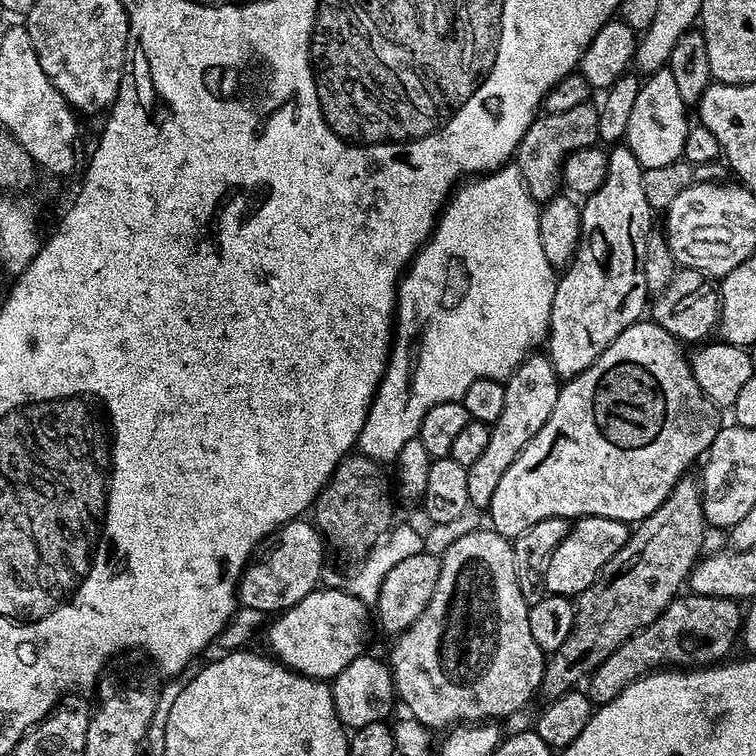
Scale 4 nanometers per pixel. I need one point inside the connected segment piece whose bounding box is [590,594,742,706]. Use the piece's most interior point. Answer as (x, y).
(694, 630)

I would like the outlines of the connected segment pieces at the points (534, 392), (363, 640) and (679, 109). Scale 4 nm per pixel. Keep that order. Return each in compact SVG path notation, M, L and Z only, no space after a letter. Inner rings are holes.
M536 355L527 356L508 377L504 386L506 403L501 416L492 425L486 451L478 458L478 462L474 462L474 466L467 468L466 483L473 509L487 509L490 498L494 498L494 490L498 487L502 474L506 474L506 470L510 470L510 462L514 462L514 458L518 458L518 454L526 450L530 438L534 438L534 434L538 434L538 430L546 426L546 418L550 418L550 410L554 410L554 402L558 402L561 377L556 375L547 355Z
M324 586L317 587L308 595L306 595L303 600L296 604L294 607L285 610L282 613L279 613L273 620L275 620L272 624L271 622L267 625L267 632L266 632L266 640L270 646L271 649L269 651L271 652L271 655L279 660L280 663L283 663L287 665L288 668L290 668L293 672L302 673L304 676L308 677L314 677L316 679L323 679L323 680L331 680L332 678L336 677L338 674L342 672L350 664L350 662L354 662L354 658L361 656L365 653L365 648L368 638L370 636L370 630L374 628L374 622L372 619L372 612L369 608L369 605L364 604L360 599L358 599L357 596L350 595L347 591L347 589L340 588L340 590L336 588L324 588Z
M667 66L649 73L641 83L637 101L629 117L624 142L643 169L672 164L683 157L686 134L690 127L686 113L688 107L682 102L677 83Z

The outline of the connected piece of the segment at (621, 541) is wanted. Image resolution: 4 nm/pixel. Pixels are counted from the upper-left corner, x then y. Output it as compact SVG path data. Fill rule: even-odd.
M601 516L579 517L569 527L566 538L558 542L554 554L550 554L550 566L546 566L544 575L545 593L569 598L579 596L592 585L594 578L598 578L602 566L606 566L606 562L610 562L610 558L614 558L622 546L626 546L629 535L629 525L623 520Z

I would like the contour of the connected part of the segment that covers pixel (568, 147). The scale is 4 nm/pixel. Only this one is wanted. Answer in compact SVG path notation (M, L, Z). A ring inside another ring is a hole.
M589 102L582 106L574 106L562 114L537 115L536 121L528 127L522 142L516 148L514 163L537 202L547 202L561 191L564 160L571 152L595 145L600 140L599 113L599 107Z

